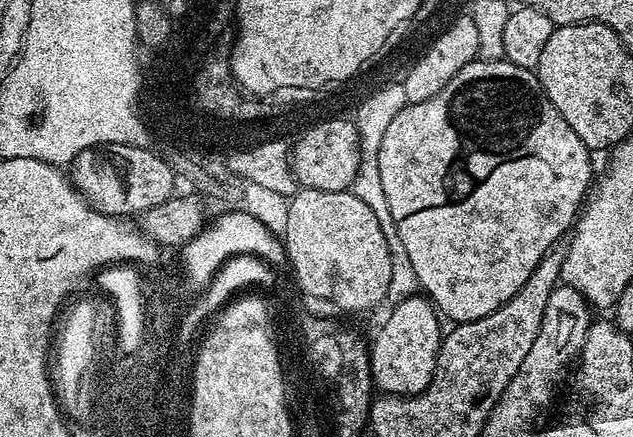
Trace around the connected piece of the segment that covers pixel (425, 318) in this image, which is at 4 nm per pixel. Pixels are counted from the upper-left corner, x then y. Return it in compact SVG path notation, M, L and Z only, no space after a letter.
M425 296L406 297L393 306L394 310L386 317L386 322L378 329L378 334L368 345L368 372L377 388L391 397L415 397L428 387L436 371L436 359L442 346L444 329L438 326L439 314Z

